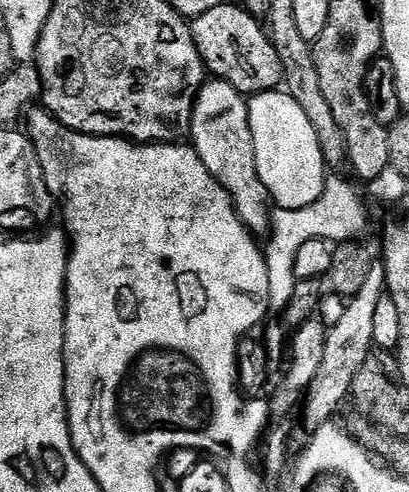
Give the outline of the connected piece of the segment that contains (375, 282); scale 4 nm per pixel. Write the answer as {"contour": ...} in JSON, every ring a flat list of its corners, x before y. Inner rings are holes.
{"contour":[[375,261,360,293,349,296,346,308,338,319,335,327,331,326,326,332,324,341,324,358,320,360,320,370,312,377,312,385,305,393,304,408,306,407,306,423,310,429,315,429,331,422,333,416,342,407,342,402,351,398,353,382,360,367,375,350,372,337,372,324,376,314,376,304,380,297,387,294,386,269,381,262]]}

